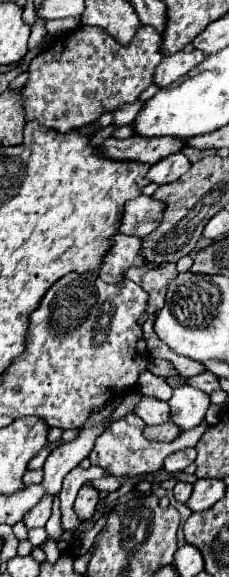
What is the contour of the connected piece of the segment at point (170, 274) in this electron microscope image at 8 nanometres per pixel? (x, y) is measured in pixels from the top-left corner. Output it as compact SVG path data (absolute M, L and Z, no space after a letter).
M165 263L163 267L137 267L137 269L129 269L127 271L127 279L135 281L137 285L141 285L145 291L149 291L149 307L145 311L145 319L147 315L159 311L165 305L165 295L167 295L167 287L171 281L175 281L175 277L179 275L175 263Z

